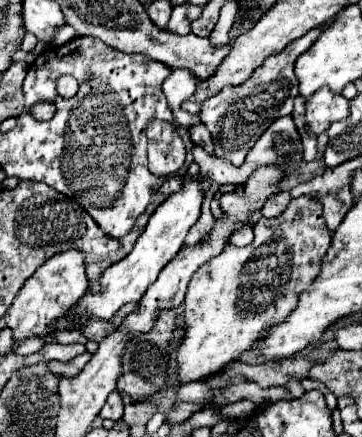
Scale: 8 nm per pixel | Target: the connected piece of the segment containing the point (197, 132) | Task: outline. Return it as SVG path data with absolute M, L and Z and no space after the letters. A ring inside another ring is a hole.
M198 122L198 124L194 124L194 126L190 128L190 136L192 136L194 140L202 140L204 150L212 154L214 146L212 146L212 140L210 140L210 132L204 128L204 124L202 124L202 122Z

